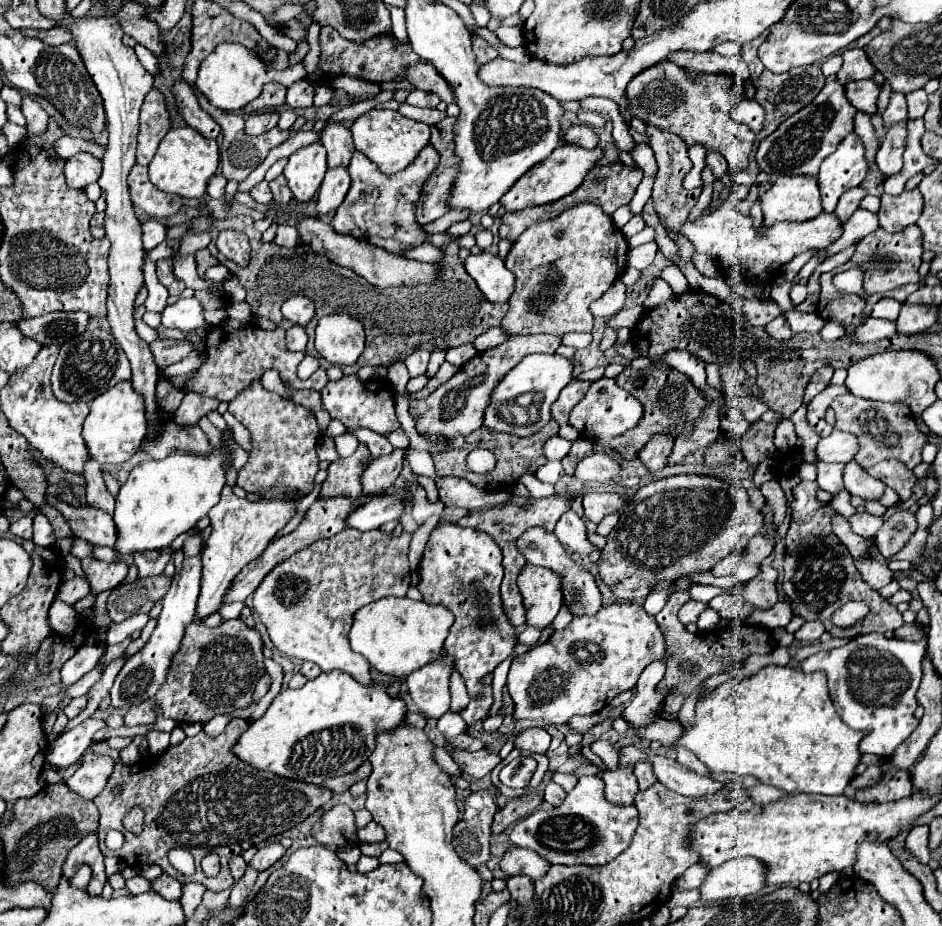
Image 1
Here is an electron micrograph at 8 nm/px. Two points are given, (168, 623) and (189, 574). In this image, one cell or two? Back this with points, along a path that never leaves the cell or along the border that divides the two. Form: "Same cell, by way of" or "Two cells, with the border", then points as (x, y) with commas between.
Same cell, by way of (180, 595)

